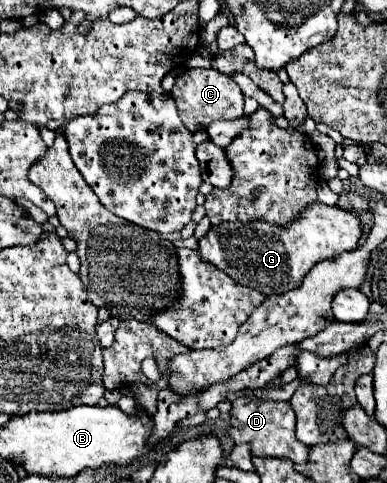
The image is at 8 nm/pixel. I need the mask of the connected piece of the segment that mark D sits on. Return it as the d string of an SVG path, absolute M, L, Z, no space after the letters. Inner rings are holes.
M239 397L232 402L231 428L229 438L235 444L247 442L251 446L253 456L273 456L273 458L289 458L295 464L307 462L309 446L303 446L295 438L295 412L289 402L269 402L269 400L249 400Z

